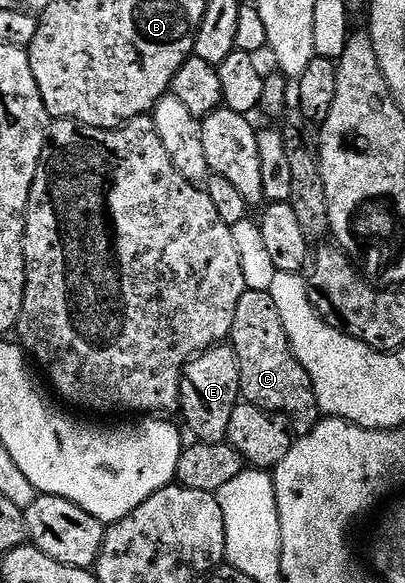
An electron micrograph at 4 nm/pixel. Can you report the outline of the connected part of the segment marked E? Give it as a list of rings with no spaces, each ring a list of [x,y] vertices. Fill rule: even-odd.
[[[211,346],[198,357],[191,358],[182,367],[180,415],[186,421],[185,429],[190,429],[195,434],[193,437],[200,442],[226,442],[228,420],[232,420],[232,412],[238,407],[241,389],[238,361],[233,346]]]

